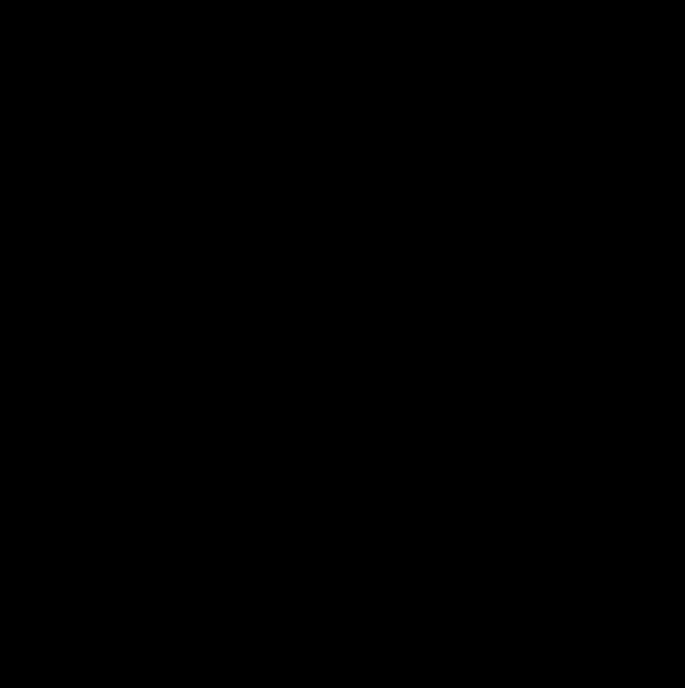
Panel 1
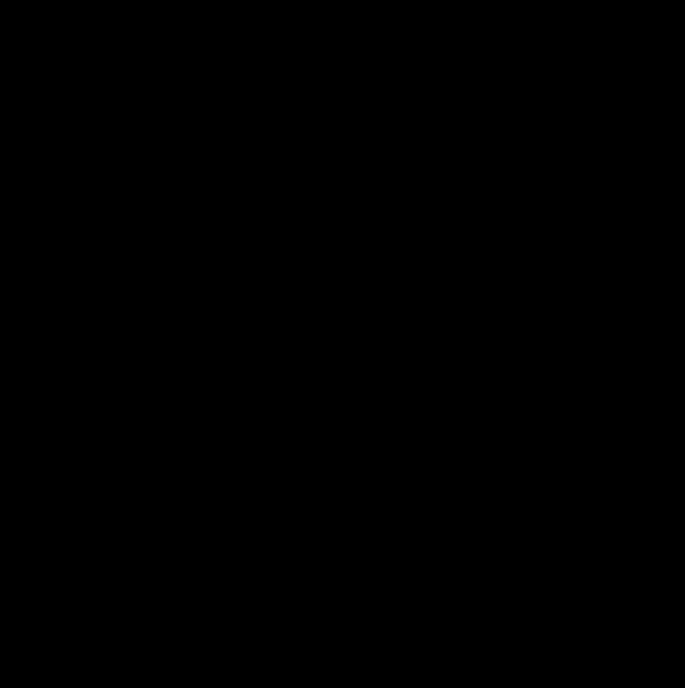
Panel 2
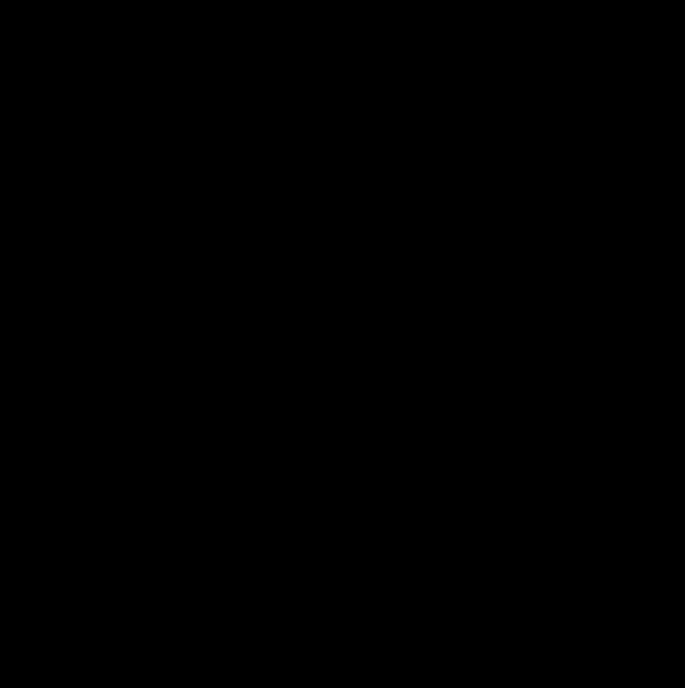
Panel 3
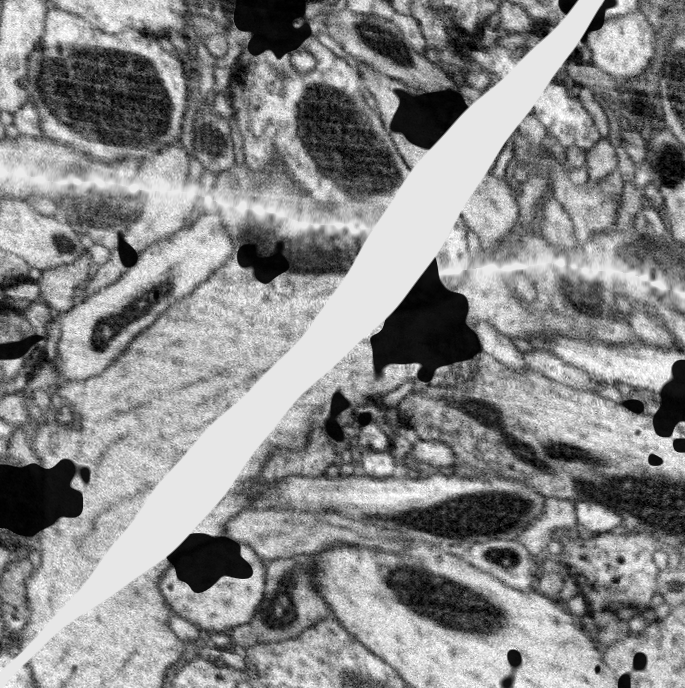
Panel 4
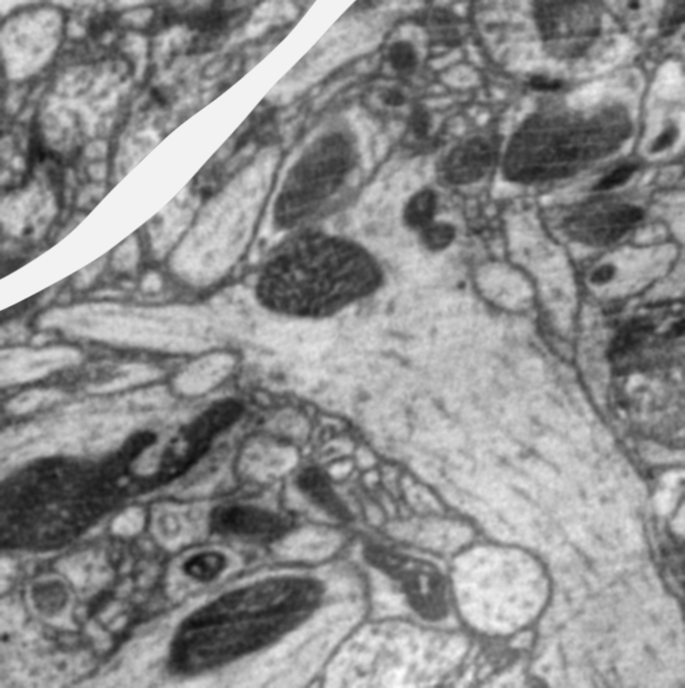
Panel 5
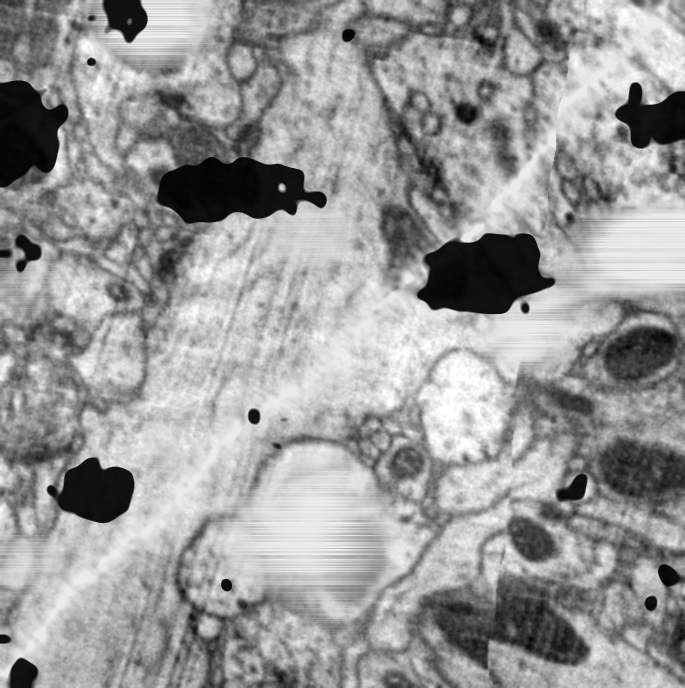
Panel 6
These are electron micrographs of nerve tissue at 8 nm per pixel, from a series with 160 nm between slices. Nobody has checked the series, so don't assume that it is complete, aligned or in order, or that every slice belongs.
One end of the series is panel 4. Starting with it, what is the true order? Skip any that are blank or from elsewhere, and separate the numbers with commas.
4, 5, 6

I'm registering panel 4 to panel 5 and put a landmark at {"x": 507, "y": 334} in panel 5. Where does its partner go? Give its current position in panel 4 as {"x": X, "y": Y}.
{"x": 171, "y": 312}

